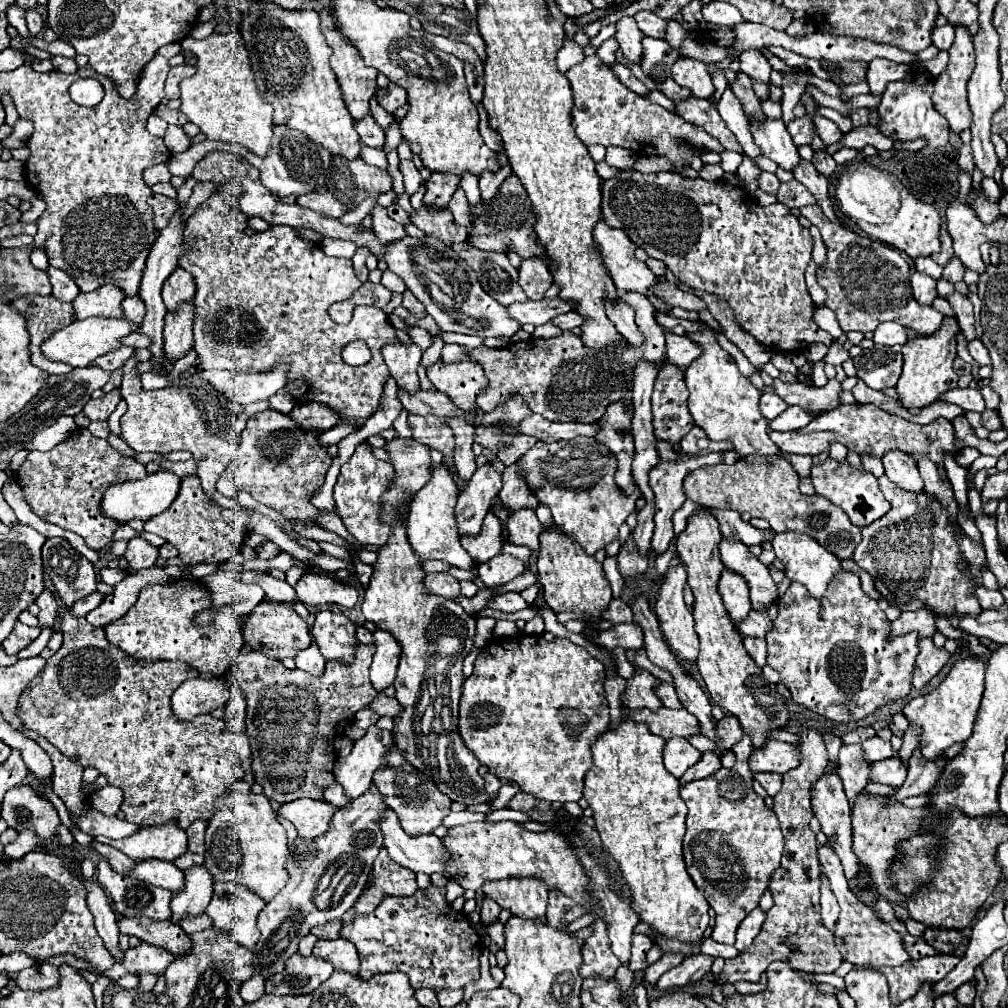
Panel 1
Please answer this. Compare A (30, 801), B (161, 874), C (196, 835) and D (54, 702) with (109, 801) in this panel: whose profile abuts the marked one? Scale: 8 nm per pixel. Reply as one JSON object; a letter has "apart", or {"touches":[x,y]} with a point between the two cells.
{"A":"apart","B":"apart","C":"apart","D":{"touches":[121,791]}}

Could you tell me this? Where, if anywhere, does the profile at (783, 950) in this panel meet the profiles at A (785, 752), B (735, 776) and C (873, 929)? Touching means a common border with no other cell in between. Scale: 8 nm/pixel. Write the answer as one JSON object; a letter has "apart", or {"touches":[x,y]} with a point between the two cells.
{"A":{"touches":[798,761]},"B":{"touches":[783,848]},"C":{"touches":[836,946]}}

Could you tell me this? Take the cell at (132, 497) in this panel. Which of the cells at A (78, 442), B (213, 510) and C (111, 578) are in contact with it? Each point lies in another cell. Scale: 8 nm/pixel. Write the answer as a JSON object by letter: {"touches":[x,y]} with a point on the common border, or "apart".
{"A":{"touches":[106,488]},"B":{"touches":[170,503]},"C":"apart"}

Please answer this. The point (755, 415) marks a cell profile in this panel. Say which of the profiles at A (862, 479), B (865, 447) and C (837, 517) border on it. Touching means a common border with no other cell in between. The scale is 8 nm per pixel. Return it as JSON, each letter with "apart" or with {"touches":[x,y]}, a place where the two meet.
{"A":"apart","B":{"touches":[772,440]},"C":{"touches":[759,454]}}

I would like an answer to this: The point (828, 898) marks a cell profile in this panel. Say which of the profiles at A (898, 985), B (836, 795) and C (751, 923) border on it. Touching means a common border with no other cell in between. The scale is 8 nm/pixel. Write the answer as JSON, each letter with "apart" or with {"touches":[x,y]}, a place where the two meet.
{"A":"apart","B":"apart","C":"apart"}

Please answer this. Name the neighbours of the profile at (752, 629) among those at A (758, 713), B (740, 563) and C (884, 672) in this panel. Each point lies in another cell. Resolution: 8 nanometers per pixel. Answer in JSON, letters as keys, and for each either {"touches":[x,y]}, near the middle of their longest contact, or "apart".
{"A":{"touches":[740,632]},"B":{"touches":[758,611]},"C":{"touches":[770,630]}}

